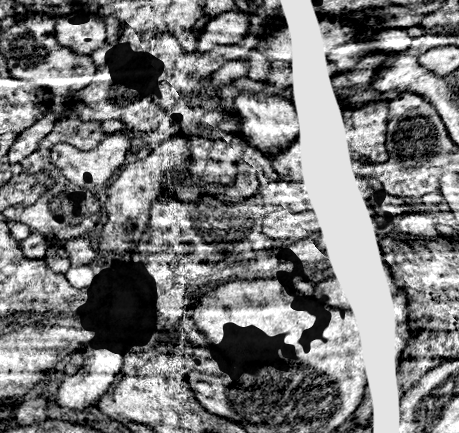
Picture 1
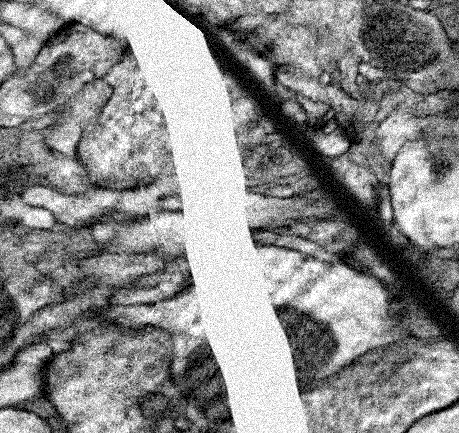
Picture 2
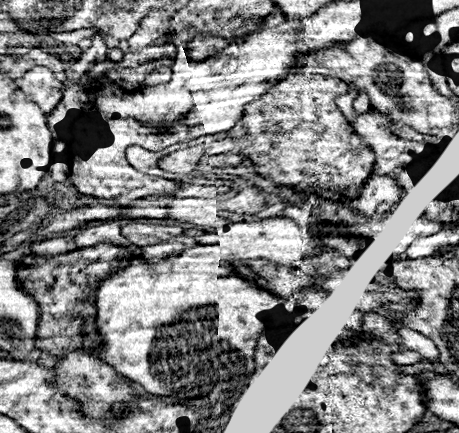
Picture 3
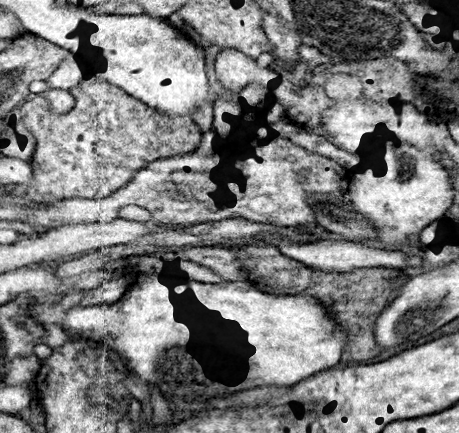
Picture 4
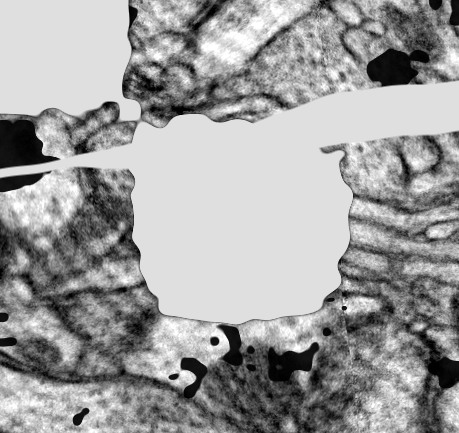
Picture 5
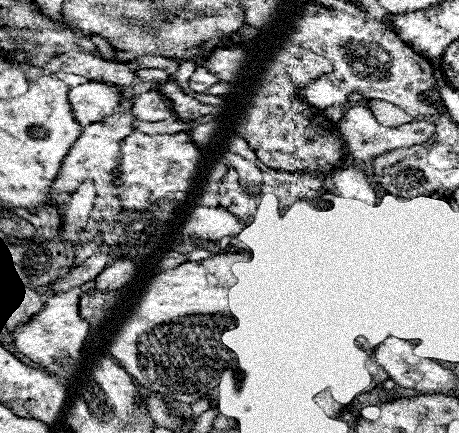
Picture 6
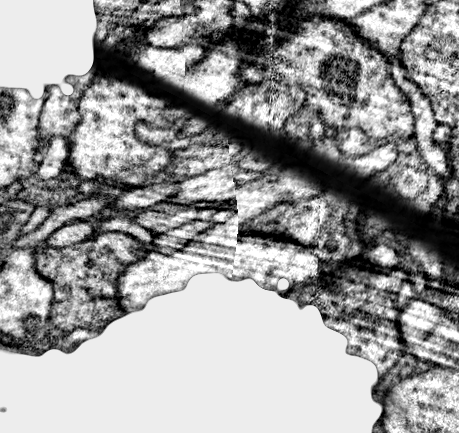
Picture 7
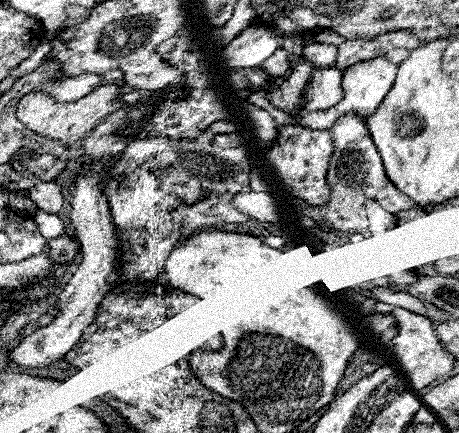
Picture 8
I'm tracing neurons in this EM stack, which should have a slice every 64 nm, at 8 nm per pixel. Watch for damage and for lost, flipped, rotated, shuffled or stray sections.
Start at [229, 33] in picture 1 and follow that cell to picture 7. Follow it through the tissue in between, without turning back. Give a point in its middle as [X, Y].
[171, 33]

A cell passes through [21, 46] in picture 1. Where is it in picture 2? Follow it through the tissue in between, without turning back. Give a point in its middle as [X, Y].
[37, 22]

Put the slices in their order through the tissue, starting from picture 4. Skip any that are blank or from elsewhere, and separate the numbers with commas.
4, 5, 2, 3, 7, 6, 8, 1

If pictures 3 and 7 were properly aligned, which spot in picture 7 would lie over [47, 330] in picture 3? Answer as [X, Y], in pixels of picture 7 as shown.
[60, 311]

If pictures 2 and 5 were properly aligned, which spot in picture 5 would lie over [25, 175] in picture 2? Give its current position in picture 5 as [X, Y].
[458, 193]

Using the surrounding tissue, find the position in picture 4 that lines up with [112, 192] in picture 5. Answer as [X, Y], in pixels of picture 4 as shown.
[325, 196]

